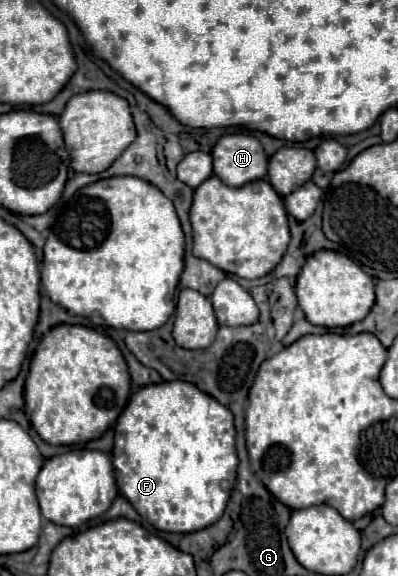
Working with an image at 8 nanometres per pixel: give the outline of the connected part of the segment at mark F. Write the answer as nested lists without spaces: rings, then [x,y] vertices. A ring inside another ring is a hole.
[[[173,380],[143,386],[131,394],[117,420],[111,458],[119,494],[125,496],[147,522],[165,532],[201,530],[219,520],[235,486],[237,452],[231,410],[191,382]]]

